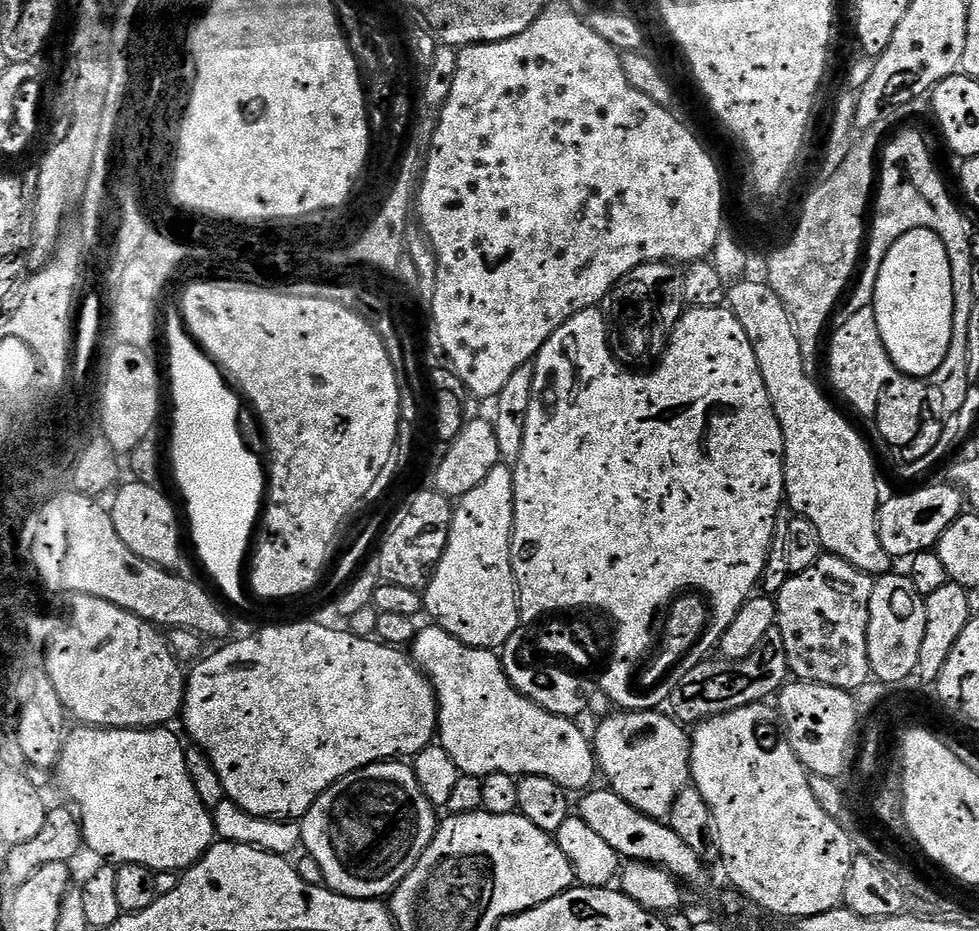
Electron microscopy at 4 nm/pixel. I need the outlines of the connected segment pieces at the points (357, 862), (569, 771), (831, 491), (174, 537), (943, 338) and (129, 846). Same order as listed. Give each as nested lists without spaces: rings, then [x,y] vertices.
[[[381,762],[346,774],[334,782],[310,806],[310,810],[299,821],[302,848],[318,862],[324,875],[323,883],[333,892],[358,898],[379,900],[387,897],[414,870],[418,858],[430,846],[438,827],[437,809],[426,798],[411,763]]]
[[[435,626],[421,627],[416,639],[410,645],[410,655],[420,666],[421,672],[432,681],[436,690],[438,710],[438,742],[454,758],[454,766],[465,776],[486,777],[490,774],[510,774],[517,778],[526,776],[545,776],[566,790],[584,790],[598,776],[598,765],[593,745],[584,737],[575,719],[555,716],[540,708],[532,700],[527,700],[513,686],[504,672],[504,661],[491,648],[466,646],[446,630]]]
[[[737,279],[729,287],[726,304],[738,318],[738,322],[742,322],[742,330],[746,330],[750,346],[754,346],[754,358],[758,362],[762,382],[784,435],[784,495],[787,507],[792,507],[791,511],[795,515],[804,516],[814,524],[820,547],[825,553],[841,556],[846,562],[850,562],[850,566],[873,578],[891,573],[894,558],[886,554],[878,534],[876,514],[880,510],[882,495],[880,496],[880,484],[876,481],[876,464],[872,461],[872,452],[868,449],[867,442],[852,429],[851,422],[820,393],[819,386],[812,381],[813,377],[802,362],[798,334],[786,306],[782,306],[782,298],[778,298],[778,294],[774,294],[774,290],[763,279],[748,279]]]
[[[121,483],[115,489],[110,511],[118,538],[146,562],[154,562],[159,568],[175,569],[180,560],[180,524],[176,521],[176,508],[151,484]]]
[[[915,228],[906,234],[902,234],[902,238],[898,238],[894,242],[894,246],[890,246],[890,254],[886,254],[886,258],[880,267],[871,308],[874,310],[874,314],[878,318],[878,334],[882,334],[882,342],[890,354],[894,366],[901,374],[905,376],[929,376],[930,374],[937,372],[942,366],[946,354],[950,350],[952,327],[954,326],[954,291],[953,283],[951,282],[950,258],[948,257],[946,246],[938,234],[934,234],[925,228]]]
[[[76,726],[76,728],[67,733],[64,737],[64,745],[60,751],[60,758],[56,762],[54,775],[60,783],[60,788],[73,800],[71,803],[78,809],[79,815],[82,817],[82,831],[84,833],[84,844],[92,852],[97,852],[100,856],[105,856],[105,861],[121,864],[141,864],[147,868],[151,868],[153,872],[174,872],[183,873],[192,867],[193,864],[203,858],[206,850],[217,843],[216,822],[213,813],[202,802],[202,798],[198,794],[198,790],[194,786],[194,782],[190,778],[190,770],[186,766],[185,745],[180,745],[180,740],[171,731],[168,726],[159,728],[97,728],[95,726]]]

